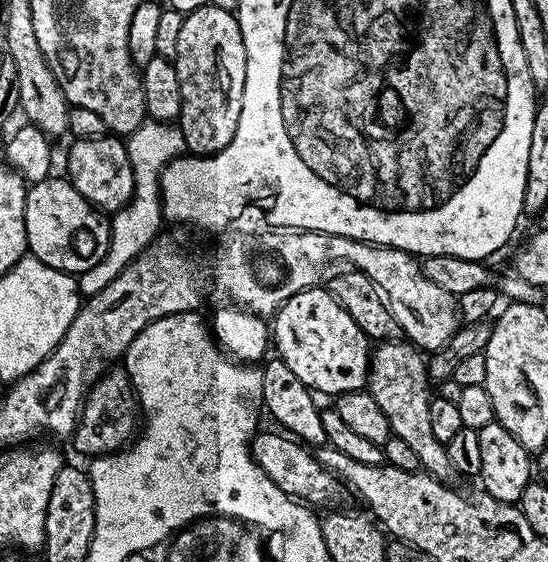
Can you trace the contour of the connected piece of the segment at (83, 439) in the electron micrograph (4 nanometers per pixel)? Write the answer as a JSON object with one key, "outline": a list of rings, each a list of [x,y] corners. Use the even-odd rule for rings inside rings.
{"outline":[[[110,364],[89,387],[71,443],[77,453],[90,459],[99,458],[102,454],[116,454],[134,441],[142,422],[141,405],[137,402],[137,393],[133,391],[129,371],[124,365]]]}

